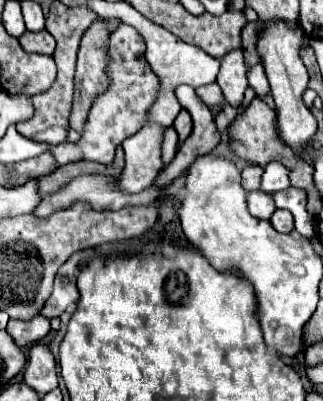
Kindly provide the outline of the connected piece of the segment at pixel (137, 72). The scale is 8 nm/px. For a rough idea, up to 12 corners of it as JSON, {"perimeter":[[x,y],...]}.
{"perimeter":[[110,35],[110,83],[94,99],[80,141],[52,147],[58,167],[112,163],[146,123],[158,79],[142,35]]}

